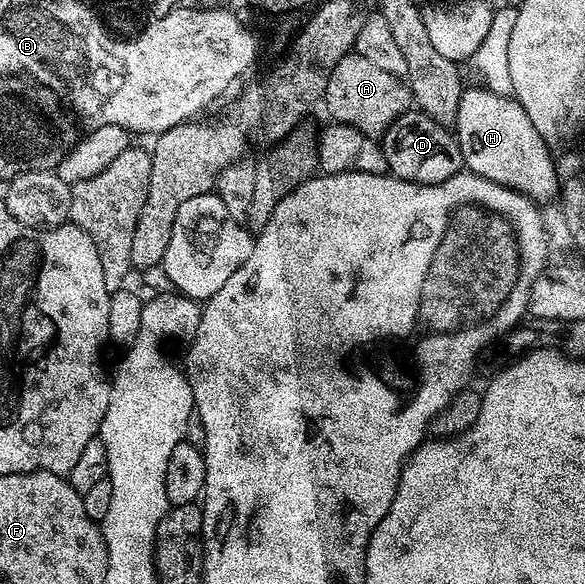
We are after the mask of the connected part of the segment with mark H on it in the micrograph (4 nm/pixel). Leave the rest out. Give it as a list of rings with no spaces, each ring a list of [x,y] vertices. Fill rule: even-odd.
[[[483,87],[465,88],[461,102],[458,103],[454,136],[460,144],[467,172],[477,173],[479,177],[515,189],[537,203],[545,203],[551,197],[553,200],[559,194],[562,181],[556,178],[556,165],[552,162],[553,150],[538,135],[538,131],[534,131],[530,115],[526,115],[515,97],[491,93]]]

